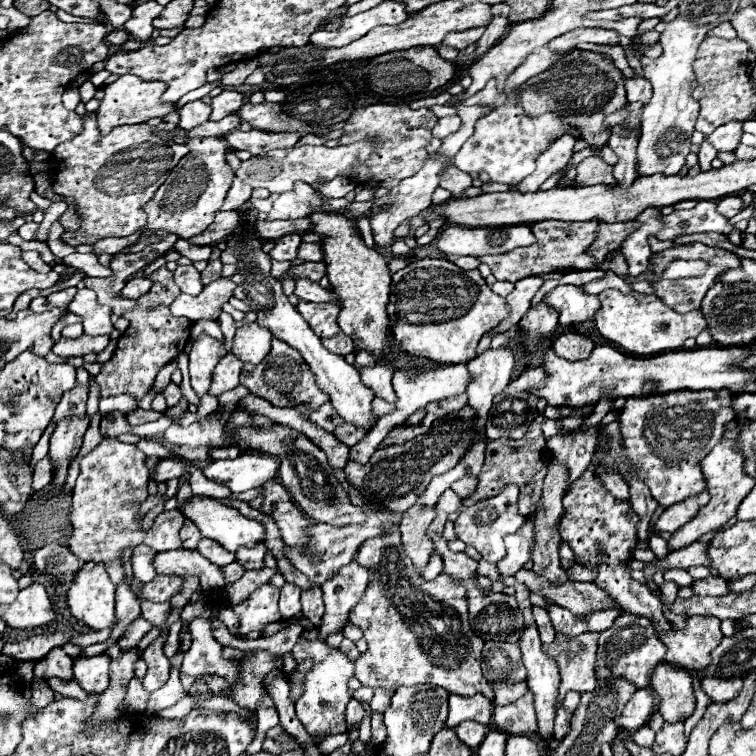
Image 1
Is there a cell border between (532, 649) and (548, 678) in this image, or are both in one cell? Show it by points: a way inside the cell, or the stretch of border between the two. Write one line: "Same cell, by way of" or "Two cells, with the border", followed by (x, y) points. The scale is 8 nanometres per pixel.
Same cell, by way of (541, 680)

